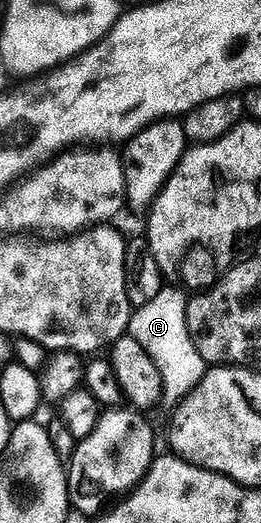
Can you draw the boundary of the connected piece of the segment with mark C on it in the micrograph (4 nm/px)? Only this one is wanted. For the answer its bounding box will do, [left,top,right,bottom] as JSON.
[128,287,208,407]

